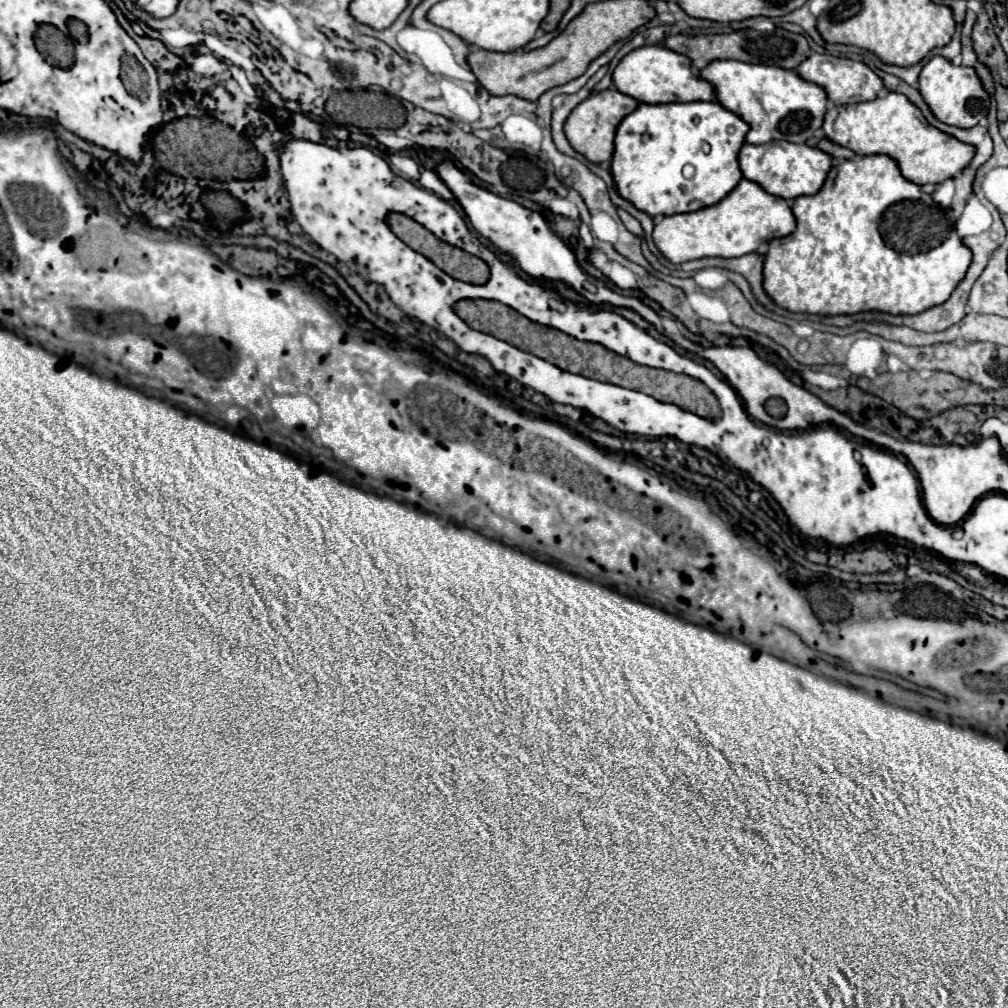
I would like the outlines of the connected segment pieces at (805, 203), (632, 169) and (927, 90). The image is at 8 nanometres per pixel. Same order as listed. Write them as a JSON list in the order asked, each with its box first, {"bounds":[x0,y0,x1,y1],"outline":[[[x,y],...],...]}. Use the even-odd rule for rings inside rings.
[{"bounds":[763,154,973,316],"outline":[[[887,154],[857,156],[831,168],[823,188],[813,196],[799,196],[793,202],[797,228],[785,238],[769,242],[763,276],[773,302],[791,312],[821,316],[855,314],[879,310],[889,314],[919,314],[949,300],[951,292],[965,278],[973,252],[959,238],[955,224],[945,210],[925,194],[919,184],[909,182],[897,162]]]},{"bounds":[611,102,749,214],"outline":[[[673,102],[673,104],[641,104],[619,124],[615,134],[615,154],[611,172],[619,194],[635,208],[657,214],[695,212],[721,202],[741,180],[739,150],[745,144],[749,124],[719,102]],[[701,144],[711,144],[711,152],[703,154]],[[693,164],[695,176],[685,178],[683,166]]]},{"bounds":[919,56,989,128],"outline":[[[933,56],[923,72],[919,74],[919,92],[923,94],[925,102],[929,104],[935,118],[939,118],[945,124],[953,124],[959,128],[973,128],[979,124],[979,120],[985,116],[989,108],[989,94],[983,88],[981,78],[977,76],[975,68],[967,66],[955,66],[943,56]]]}]

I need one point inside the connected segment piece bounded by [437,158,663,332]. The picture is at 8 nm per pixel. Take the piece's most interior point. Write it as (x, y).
(513, 229)

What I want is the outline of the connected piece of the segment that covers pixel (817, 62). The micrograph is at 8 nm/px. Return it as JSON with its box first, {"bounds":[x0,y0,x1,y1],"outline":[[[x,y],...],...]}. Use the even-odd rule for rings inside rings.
{"bounds":[799,54,885,104],"outline":[[[811,54],[801,66],[799,76],[803,76],[809,82],[815,82],[823,86],[829,94],[829,100],[835,104],[855,104],[855,102],[867,102],[877,98],[877,94],[885,88],[883,78],[879,78],[867,64],[855,62],[849,58],[839,58],[831,54]]]}

